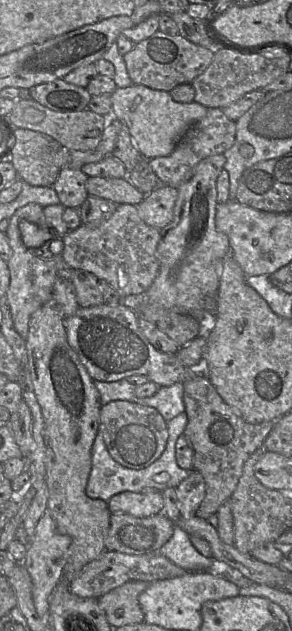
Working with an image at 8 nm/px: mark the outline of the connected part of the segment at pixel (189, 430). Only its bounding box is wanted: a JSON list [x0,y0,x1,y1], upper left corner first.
[183,374,274,520]

